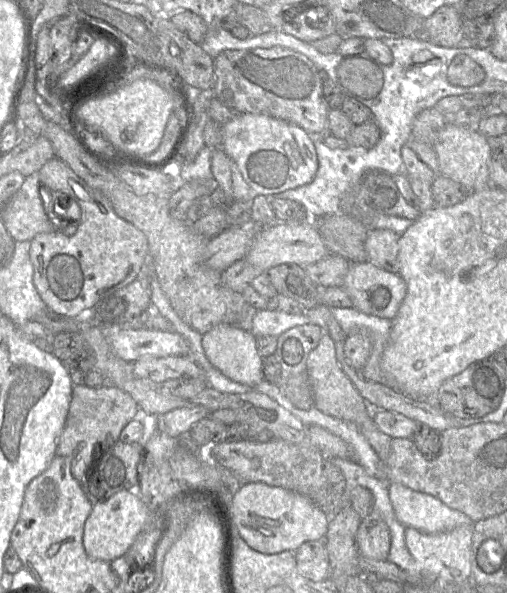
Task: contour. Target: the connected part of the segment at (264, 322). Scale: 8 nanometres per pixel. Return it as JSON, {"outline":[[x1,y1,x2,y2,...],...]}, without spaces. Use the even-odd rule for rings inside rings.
{"outline":[[268,309,257,310,250,332,257,338,262,336,278,337,290,328,305,324,310,324,310,319,303,314,289,314]]}

